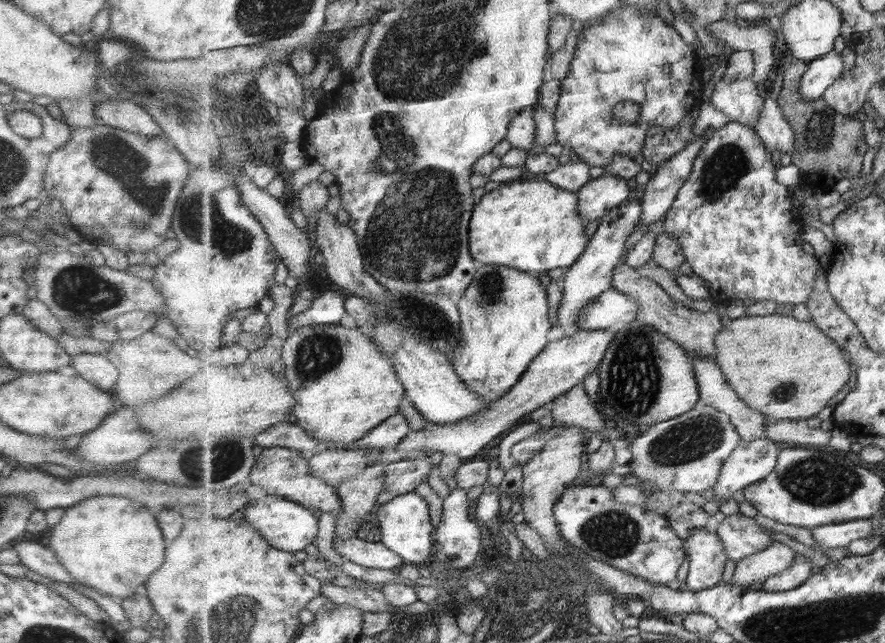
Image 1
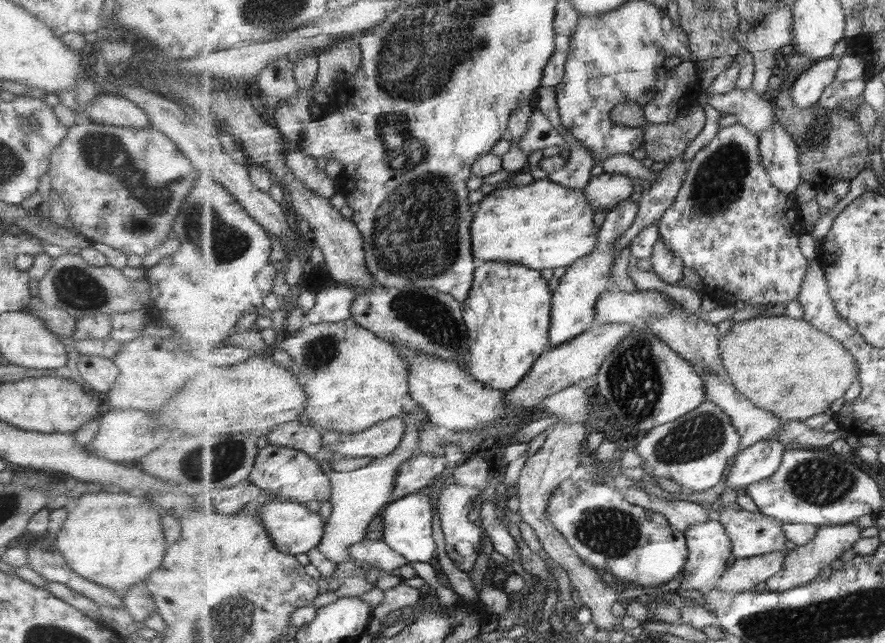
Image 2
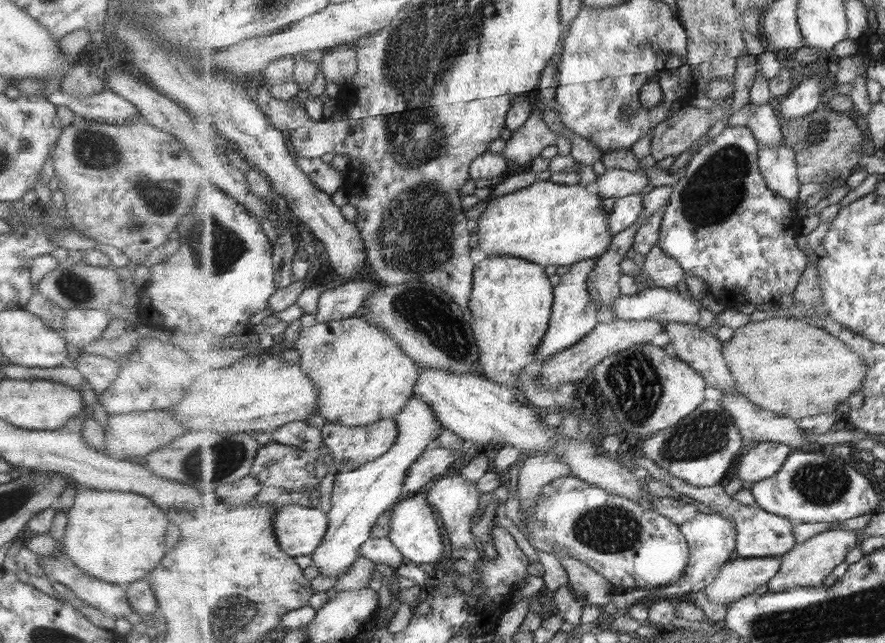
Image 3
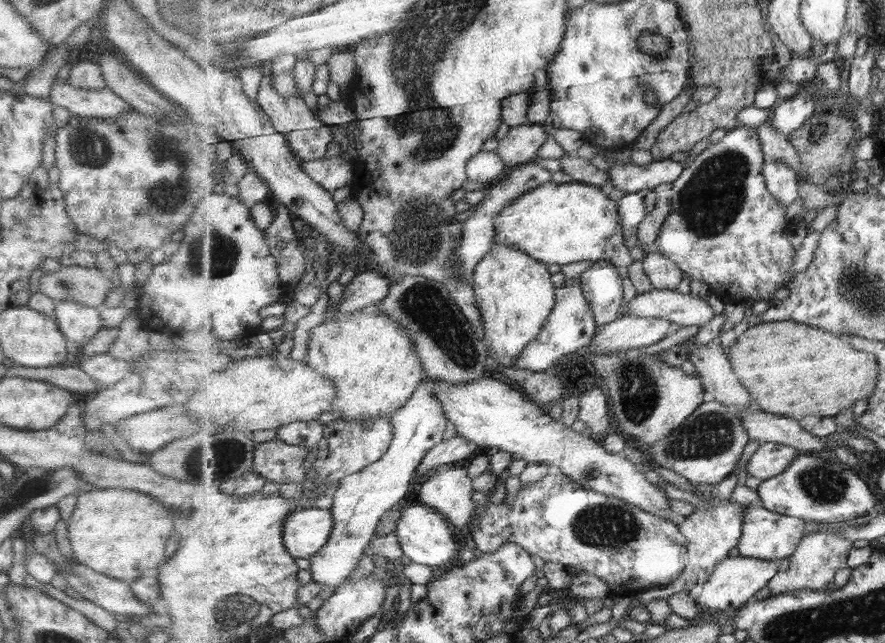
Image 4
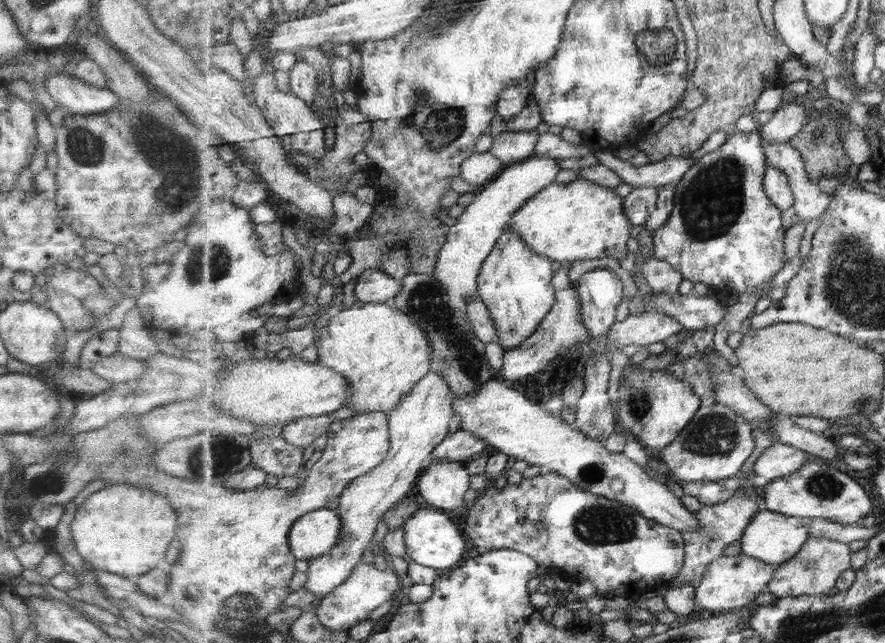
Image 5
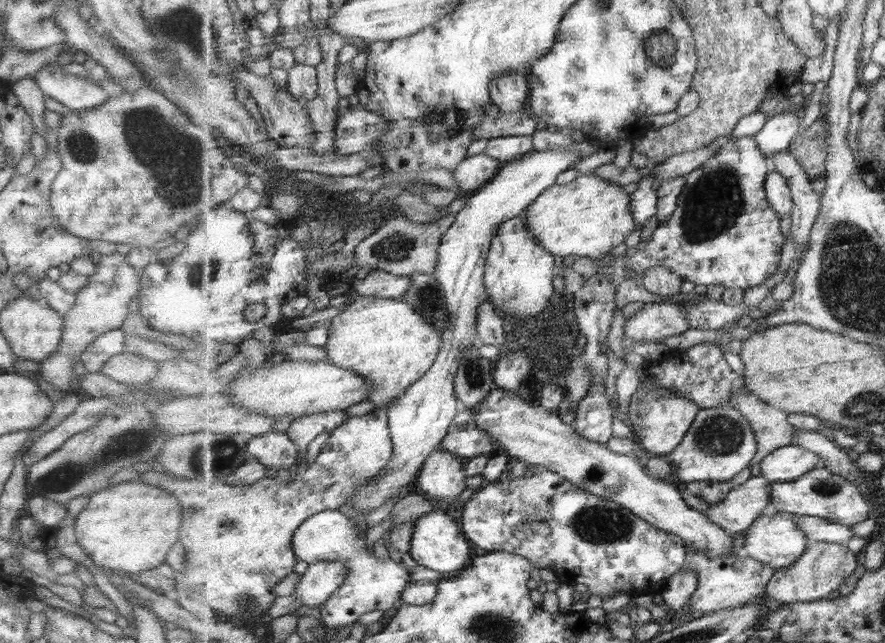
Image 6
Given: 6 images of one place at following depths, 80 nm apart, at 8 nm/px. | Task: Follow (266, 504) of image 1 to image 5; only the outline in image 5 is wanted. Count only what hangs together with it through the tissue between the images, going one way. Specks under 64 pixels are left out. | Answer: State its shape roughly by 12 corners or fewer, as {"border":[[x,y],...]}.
{"border":[[322,508],[291,534],[297,559],[330,553],[343,538],[341,517]]}

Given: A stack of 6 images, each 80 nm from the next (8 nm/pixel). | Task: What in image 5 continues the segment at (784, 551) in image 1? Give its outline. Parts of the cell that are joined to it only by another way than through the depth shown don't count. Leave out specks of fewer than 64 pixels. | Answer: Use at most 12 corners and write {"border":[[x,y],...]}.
{"border":[[743,553],[712,562],[696,588],[699,608],[750,609],[779,565]]}

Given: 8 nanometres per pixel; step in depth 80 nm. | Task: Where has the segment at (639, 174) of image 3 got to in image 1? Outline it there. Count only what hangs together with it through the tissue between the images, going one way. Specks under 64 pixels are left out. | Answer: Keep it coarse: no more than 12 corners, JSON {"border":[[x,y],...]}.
{"border":[[613,174],[578,192],[589,224],[632,197],[632,181]]}

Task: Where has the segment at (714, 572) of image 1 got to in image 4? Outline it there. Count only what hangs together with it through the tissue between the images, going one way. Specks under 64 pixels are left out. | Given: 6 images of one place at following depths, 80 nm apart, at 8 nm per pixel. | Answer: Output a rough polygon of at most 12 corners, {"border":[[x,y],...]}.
{"border":[[704,503],[679,529],[688,563],[647,605],[710,581],[743,535],[745,505]]}

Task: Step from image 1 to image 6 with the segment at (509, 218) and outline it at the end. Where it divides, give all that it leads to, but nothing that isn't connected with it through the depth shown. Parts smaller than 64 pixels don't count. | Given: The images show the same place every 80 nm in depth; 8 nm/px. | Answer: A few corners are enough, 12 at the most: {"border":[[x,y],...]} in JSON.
{"border":[[593,171],[526,210],[551,255],[599,260],[637,230],[623,186]]}

